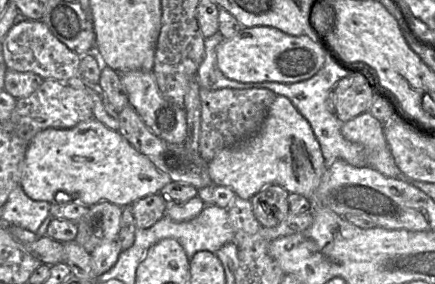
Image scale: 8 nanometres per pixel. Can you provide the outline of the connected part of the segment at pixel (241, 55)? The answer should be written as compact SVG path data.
M267 26L244 28L230 39L223 39L217 48L217 66L228 79L241 83L296 83L310 79L325 65L327 58L320 45L308 36L291 36Z

